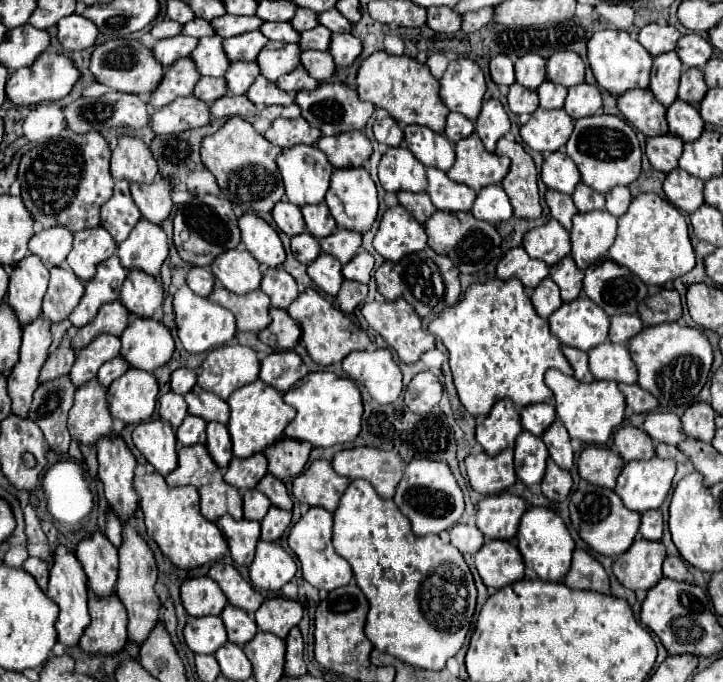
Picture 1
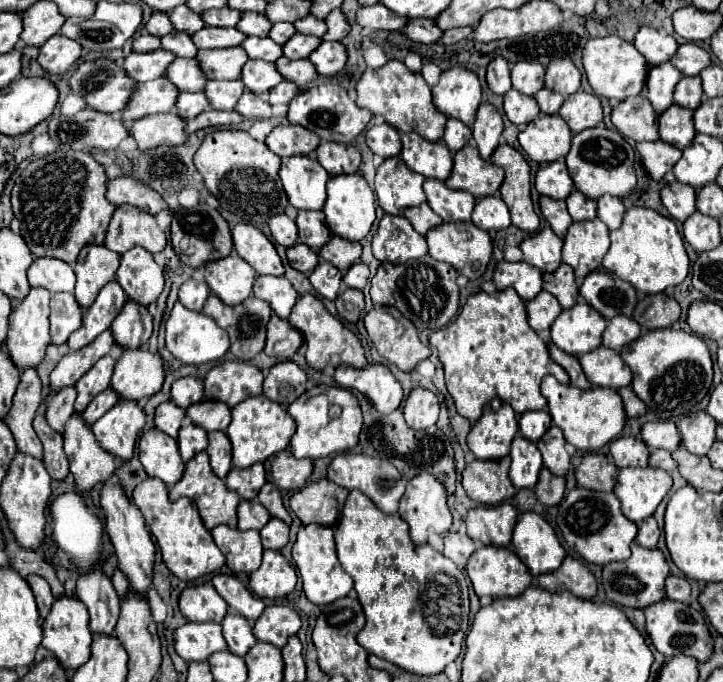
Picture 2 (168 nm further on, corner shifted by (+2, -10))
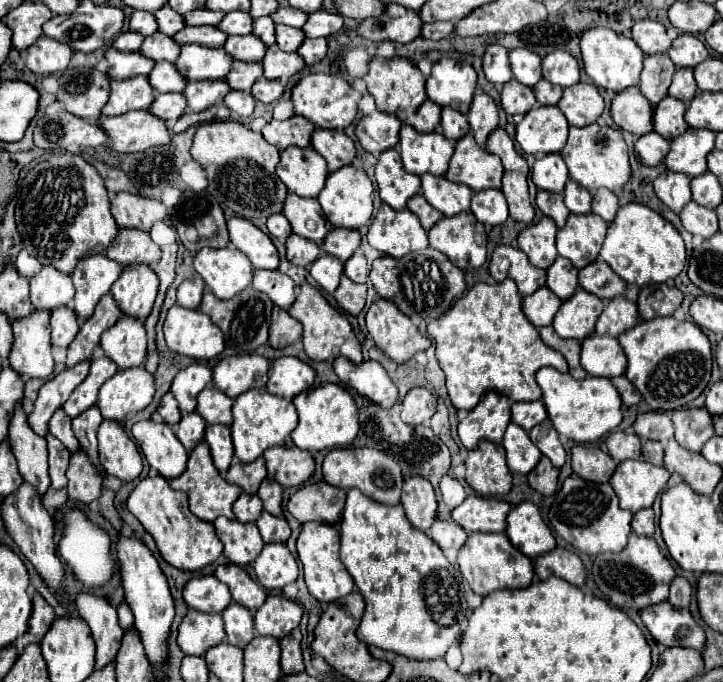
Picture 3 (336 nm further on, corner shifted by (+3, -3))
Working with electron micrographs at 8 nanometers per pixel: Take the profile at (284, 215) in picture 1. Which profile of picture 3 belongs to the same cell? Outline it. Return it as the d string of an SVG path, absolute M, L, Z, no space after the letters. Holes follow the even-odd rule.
M284 213L270 215L266 225L268 225L270 235L276 237L276 239L286 239L286 237L292 233L292 225L290 225L290 221L284 217Z

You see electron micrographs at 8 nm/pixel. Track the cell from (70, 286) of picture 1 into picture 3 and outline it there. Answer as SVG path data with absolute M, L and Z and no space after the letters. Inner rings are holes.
M56 307L50 319L52 345L68 347L78 333L78 315L70 307Z

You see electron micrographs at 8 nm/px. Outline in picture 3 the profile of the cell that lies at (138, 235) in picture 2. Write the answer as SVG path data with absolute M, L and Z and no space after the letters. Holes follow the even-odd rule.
M118 229L116 239L108 245L106 255L120 265L130 263L154 263L160 259L160 247L142 229Z

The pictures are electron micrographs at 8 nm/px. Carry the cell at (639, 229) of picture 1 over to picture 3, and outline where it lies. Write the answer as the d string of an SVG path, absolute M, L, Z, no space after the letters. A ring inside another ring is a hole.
M628 203L618 209L616 219L608 225L600 257L626 283L636 283L638 287L644 287L666 283L678 277L686 263L686 249L676 227L670 221L666 221L660 213L640 203Z

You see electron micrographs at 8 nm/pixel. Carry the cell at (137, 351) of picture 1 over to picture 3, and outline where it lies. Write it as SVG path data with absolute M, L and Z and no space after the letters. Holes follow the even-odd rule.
M144 367L118 369L98 395L98 407L104 419L124 421L130 411L142 411L154 397L154 375Z

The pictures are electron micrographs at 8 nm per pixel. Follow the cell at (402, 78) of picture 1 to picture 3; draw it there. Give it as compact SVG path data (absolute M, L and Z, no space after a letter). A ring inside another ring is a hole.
M374 57L369 63L368 73L364 75L364 81L368 85L370 95L376 99L376 107L384 113L396 115L402 123L412 125L414 129L428 133L434 131L436 125L440 123L440 111L442 107L436 105L434 101L428 101L426 97L426 77L420 73L420 69L404 59L404 57Z

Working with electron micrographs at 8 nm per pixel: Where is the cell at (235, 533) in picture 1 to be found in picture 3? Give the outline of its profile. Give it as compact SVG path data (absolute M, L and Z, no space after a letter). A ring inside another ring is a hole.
M218 517L214 521L214 529L224 545L224 555L236 565L252 563L264 547L256 525L246 525L236 519Z

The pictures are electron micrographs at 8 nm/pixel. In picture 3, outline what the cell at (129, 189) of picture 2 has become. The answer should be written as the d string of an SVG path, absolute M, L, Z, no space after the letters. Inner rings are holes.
M118 191L112 199L112 215L118 227L136 227L150 231L152 223L166 219L168 211L162 201L128 191Z

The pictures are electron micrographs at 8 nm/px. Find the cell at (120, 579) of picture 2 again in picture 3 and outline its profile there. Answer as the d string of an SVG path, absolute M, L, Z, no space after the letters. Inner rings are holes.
M122 601L122 603L118 605L118 615L120 615L120 625L122 625L122 629L124 629L124 631L130 629L130 627L132 627L132 609L126 605L126 601Z

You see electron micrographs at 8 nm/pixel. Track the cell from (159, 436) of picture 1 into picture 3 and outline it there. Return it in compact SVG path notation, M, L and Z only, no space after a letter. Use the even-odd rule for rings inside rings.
M138 421L132 427L134 441L142 449L148 465L156 469L162 477L180 477L186 469L186 449L180 445L178 437L172 433L170 425L162 421Z

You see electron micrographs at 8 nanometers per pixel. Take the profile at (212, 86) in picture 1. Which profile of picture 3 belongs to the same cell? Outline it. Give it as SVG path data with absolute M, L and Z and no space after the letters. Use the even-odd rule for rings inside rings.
M160 93L150 107L150 113L158 115L160 119L176 121L188 107L184 93Z

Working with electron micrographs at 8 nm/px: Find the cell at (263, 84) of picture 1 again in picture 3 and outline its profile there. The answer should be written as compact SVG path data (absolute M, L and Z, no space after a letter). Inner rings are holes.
M230 91L224 97L224 103L230 107L230 111L234 111L242 117L250 117L254 113L256 99L252 97L252 93L246 93L246 91Z

